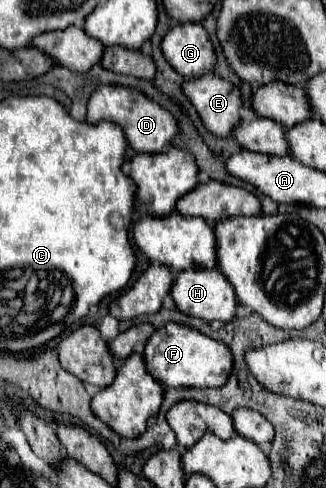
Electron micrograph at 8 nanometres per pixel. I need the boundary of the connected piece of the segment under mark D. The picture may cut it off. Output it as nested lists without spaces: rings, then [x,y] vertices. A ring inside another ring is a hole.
[[[104,85],[92,93],[88,101],[86,123],[96,125],[100,121],[112,121],[120,125],[128,147],[136,153],[160,153],[178,135],[178,123],[166,109],[150,101],[146,95],[128,87],[118,87],[118,85]]]

